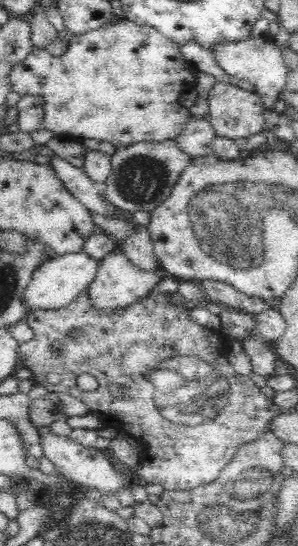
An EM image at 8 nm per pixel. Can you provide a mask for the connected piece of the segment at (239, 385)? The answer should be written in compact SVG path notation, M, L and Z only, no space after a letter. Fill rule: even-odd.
M88 288L75 298L67 307L56 310L31 309L25 316L28 326L32 328L34 338L30 342L19 344L19 359L22 360L24 368L30 369L33 379L46 387L48 393L65 393L74 398L78 398L89 409L89 413L97 416L108 427L113 427L123 435L135 438L144 448L144 454L140 454L137 472L140 478L144 478L146 483L154 485L162 485L165 490L193 490L196 486L207 485L220 477L222 469L230 462L230 459L236 454L238 448L244 444L254 442L259 435L265 434L271 430L271 423L275 417L282 414L281 409L273 402L271 398L260 392L260 388L254 382L242 375L237 374L229 362L229 350L231 349L230 341L227 340L226 334L221 330L210 329L194 322L190 316L190 307L174 306L171 303L171 293L148 294L135 303L124 308L116 308L114 310L98 310L93 308L89 301L87 293ZM79 329L83 331L83 335L77 339L70 338L68 332ZM60 341L64 348L62 352L57 352L53 348L53 343ZM84 373L90 373L96 378L99 386L93 392L84 392L78 388L76 380ZM48 374L58 374L60 376L59 384L50 384L48 382ZM110 384L120 385L124 389L122 396L112 396L110 392Z

